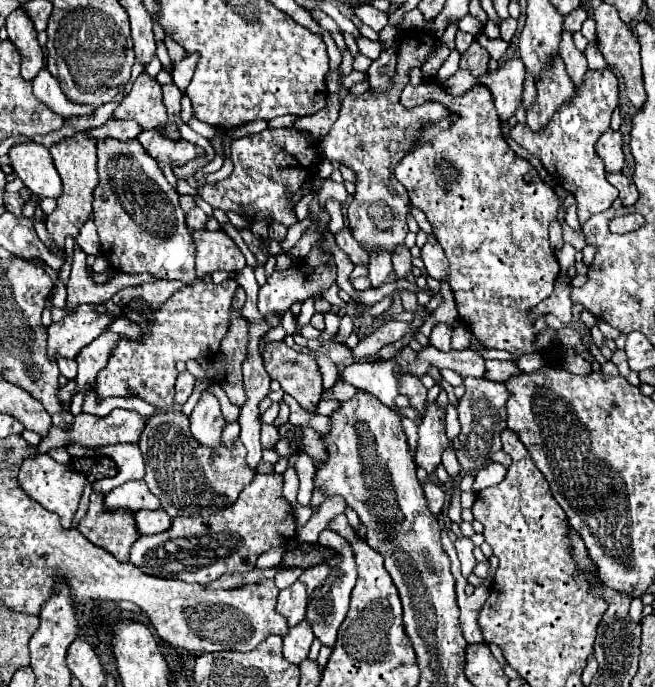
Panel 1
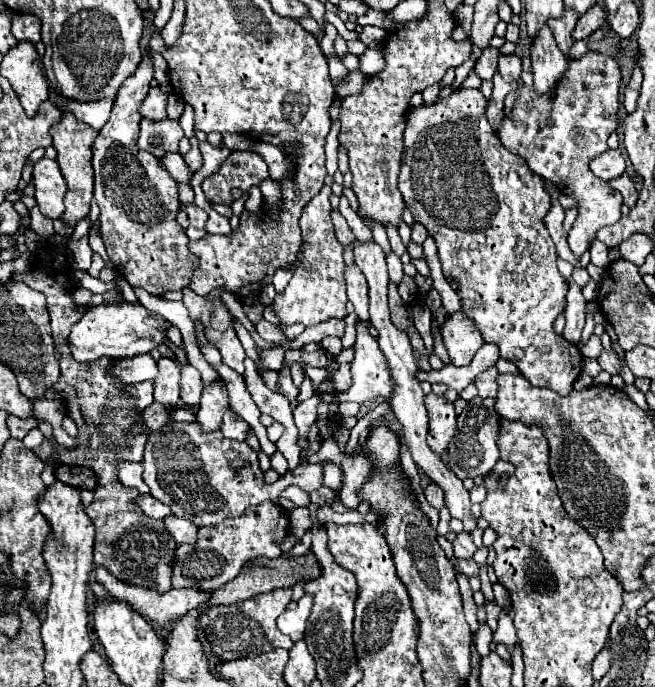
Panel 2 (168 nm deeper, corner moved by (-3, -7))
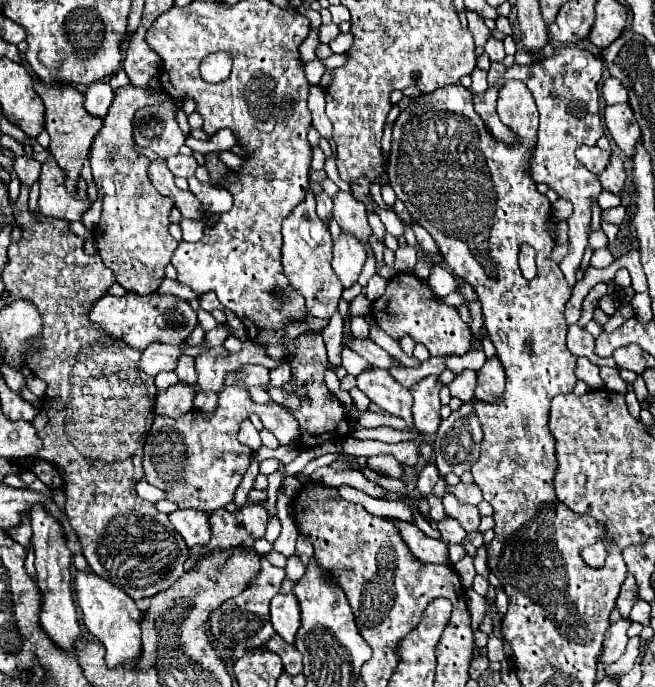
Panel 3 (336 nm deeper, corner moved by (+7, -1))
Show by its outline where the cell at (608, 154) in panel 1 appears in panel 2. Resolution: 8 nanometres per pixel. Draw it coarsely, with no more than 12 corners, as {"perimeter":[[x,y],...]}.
{"perimeter":[[608,149],[591,161],[597,177],[610,181],[625,172],[620,149]]}

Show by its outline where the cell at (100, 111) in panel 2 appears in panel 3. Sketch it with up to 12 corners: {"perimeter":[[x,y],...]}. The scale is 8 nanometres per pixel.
{"perimeter":[[110,83],[88,85],[84,107],[104,117],[112,105]]}

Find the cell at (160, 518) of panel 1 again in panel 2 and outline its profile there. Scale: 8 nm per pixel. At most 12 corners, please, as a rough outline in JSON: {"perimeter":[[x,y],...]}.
{"perimeter":[[180,517],[162,519],[176,543],[194,543],[198,527]]}

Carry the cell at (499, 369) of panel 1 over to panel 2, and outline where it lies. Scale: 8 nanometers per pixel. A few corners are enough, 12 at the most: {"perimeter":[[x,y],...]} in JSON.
{"perimeter":[[492,367],[476,377],[480,397],[494,397],[498,369]]}

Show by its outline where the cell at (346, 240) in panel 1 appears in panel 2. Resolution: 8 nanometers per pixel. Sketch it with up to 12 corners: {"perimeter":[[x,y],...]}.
{"perimeter":[[332,211],[336,239],[344,247],[354,245],[354,233],[346,219]]}

